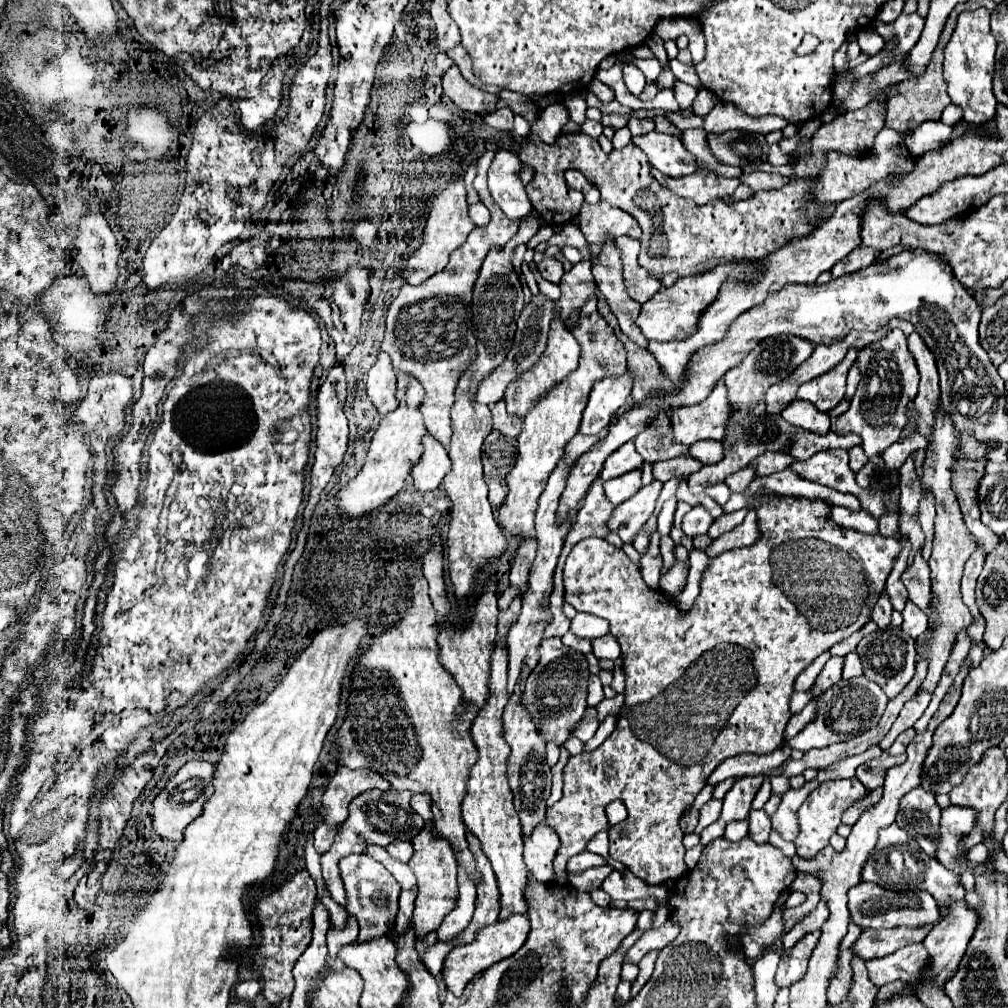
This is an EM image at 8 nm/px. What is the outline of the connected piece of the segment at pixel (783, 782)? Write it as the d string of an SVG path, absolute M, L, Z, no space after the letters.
M774 776L770 778L772 793L784 794L790 789L789 778L785 776Z

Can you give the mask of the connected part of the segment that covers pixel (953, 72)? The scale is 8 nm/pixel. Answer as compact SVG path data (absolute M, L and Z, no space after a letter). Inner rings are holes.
M978 8L974 12L962 12L958 16L952 38L944 48L944 78L948 82L948 96L956 106L964 110L962 120L966 120L968 124L982 126L994 118L998 104L992 92L994 52L996 52L996 40L990 32L990 12L986 8Z

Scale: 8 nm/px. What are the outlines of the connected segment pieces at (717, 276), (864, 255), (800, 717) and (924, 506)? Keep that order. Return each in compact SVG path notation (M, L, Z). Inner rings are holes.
M736 262L736 264L722 264L710 272L698 274L698 276L688 276L678 280L672 288L660 288L646 304L642 304L642 312L636 320L638 328L648 340L682 340L688 336L688 332L694 332L698 316L702 310L716 298L720 284L726 278L738 278L738 280L752 280L758 274L758 262Z
M856 248L846 258L842 258L838 264L834 264L832 268L833 279L838 276L844 276L848 272L856 272L860 268L866 268L868 264L872 264L876 258L880 256L880 250L874 248Z
M816 696L814 700L810 700L810 702L806 704L806 708L804 708L800 714L794 714L794 716L788 720L788 726L786 726L786 732L784 732L784 738L786 738L786 740L790 740L792 736L796 736L796 734L814 718L818 700L820 700L820 696Z
M922 492L922 502L920 502L920 526L926 534L926 542L924 542L924 548L922 548L922 556L928 560L930 558L930 552L932 552L932 538L934 538L934 516L936 516L936 510L934 510L934 498L926 492Z

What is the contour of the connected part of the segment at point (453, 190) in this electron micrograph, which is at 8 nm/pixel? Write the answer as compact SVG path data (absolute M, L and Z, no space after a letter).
M458 178L454 182L448 182L440 194L436 194L436 198L432 200L432 210L428 214L426 220L426 228L422 232L422 246L418 248L418 252L414 252L406 266L404 266L404 280L410 282L410 276L418 274L418 284L428 280L430 276L434 276L436 272L444 270L448 264L448 256L452 250L456 250L460 244L464 244L464 240L468 238L468 234L474 228L474 222L468 216L468 204L466 204L466 190L464 190L464 180Z

